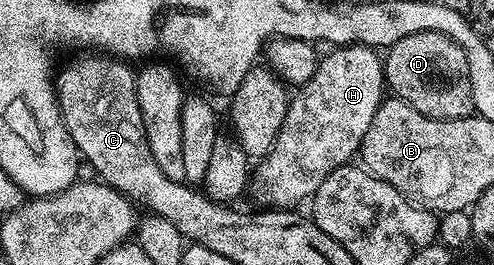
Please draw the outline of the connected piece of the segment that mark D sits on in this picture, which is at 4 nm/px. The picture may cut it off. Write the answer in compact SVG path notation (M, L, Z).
M419 29L417 33L400 39L394 45L389 46L384 53L385 84L395 98L406 101L420 115L447 121L448 119L460 119L469 117L475 112L474 96L472 95L472 79L466 51L461 45L456 44L450 37L442 33L435 33L432 29Z

